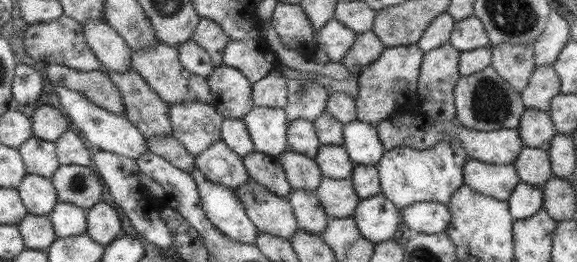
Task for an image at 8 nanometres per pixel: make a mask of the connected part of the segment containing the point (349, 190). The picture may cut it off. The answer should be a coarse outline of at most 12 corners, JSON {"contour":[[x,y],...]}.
{"contour":[[325,177],[315,192],[331,218],[362,200],[352,179]]}

